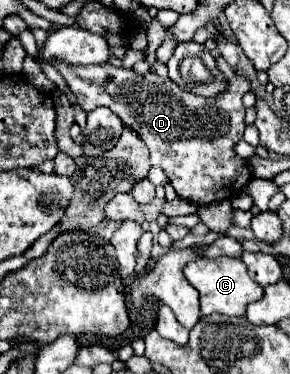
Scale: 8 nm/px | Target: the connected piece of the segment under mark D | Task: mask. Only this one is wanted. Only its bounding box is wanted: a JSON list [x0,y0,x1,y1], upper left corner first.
[56,56,252,204]

